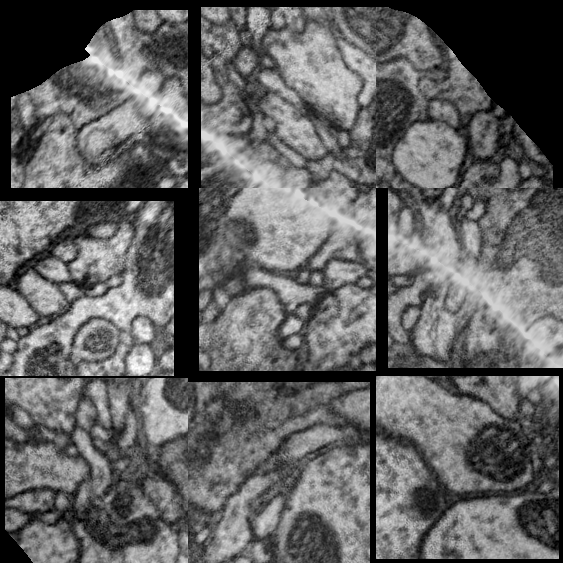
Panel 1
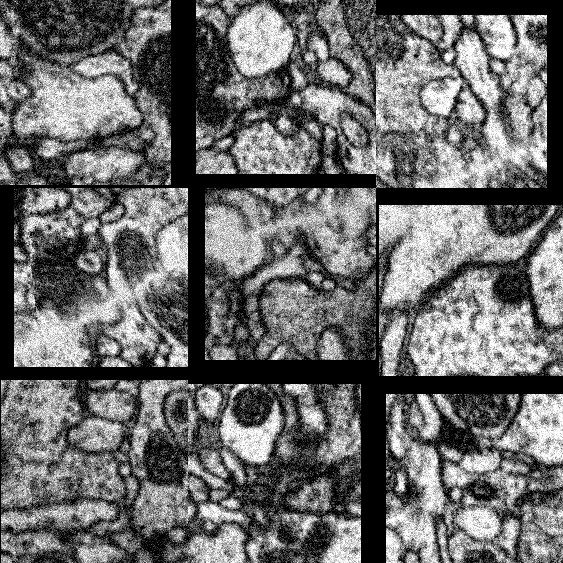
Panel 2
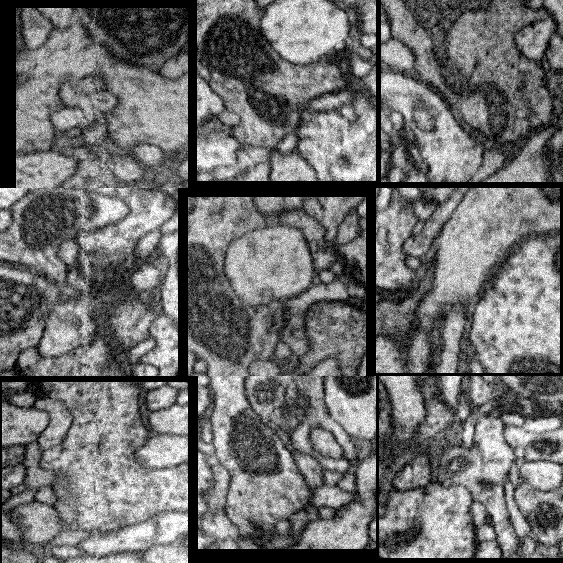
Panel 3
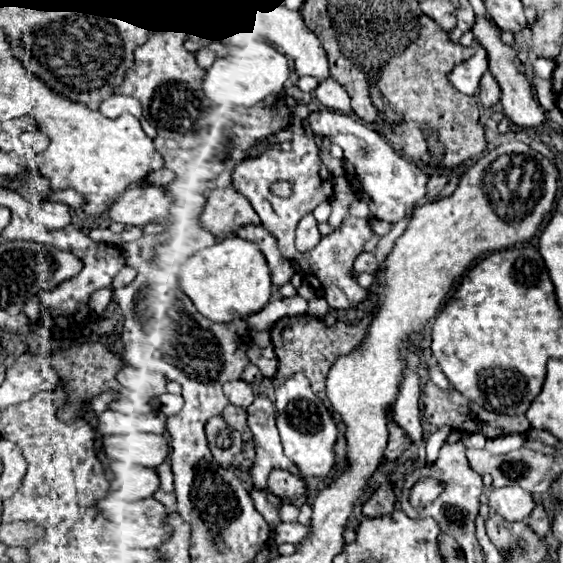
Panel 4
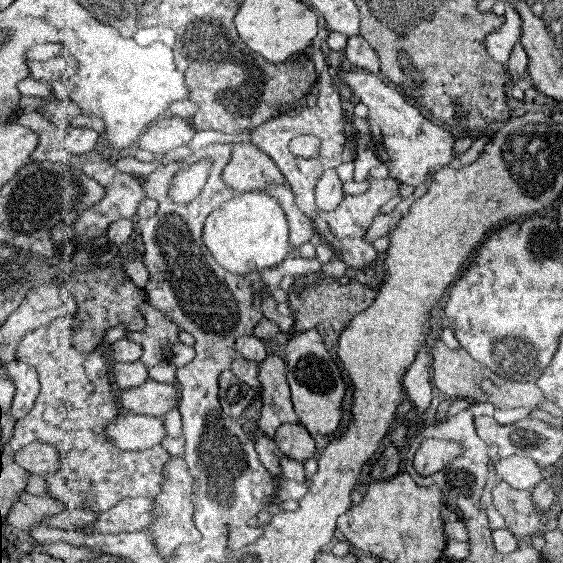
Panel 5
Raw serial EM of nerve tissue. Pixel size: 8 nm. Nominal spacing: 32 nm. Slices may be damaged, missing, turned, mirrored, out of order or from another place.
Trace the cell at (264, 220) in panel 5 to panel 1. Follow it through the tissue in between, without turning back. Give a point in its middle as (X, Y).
(272, 221)

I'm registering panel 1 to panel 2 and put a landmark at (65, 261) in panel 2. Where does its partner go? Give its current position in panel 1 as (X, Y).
(168, 147)

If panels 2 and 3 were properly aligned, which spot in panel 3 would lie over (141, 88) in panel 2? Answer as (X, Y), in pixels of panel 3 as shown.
(211, 71)

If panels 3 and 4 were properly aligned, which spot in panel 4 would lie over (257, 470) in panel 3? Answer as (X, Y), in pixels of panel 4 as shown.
(218, 518)

